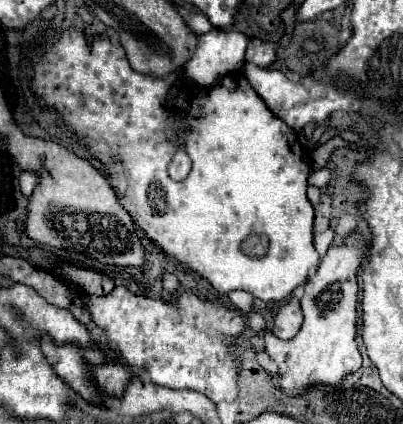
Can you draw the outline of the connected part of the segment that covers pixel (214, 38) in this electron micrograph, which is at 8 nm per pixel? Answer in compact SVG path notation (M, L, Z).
M210 29L198 37L196 53L186 63L184 73L194 85L210 87L214 79L242 69L246 45L248 37L238 31Z

